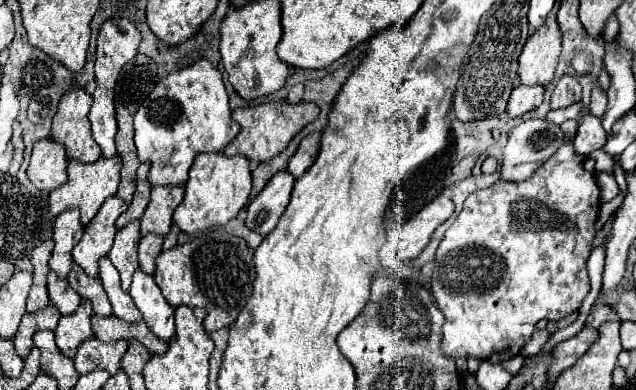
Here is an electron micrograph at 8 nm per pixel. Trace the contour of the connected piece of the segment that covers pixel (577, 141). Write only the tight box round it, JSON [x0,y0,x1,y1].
[573,114,607,156]

